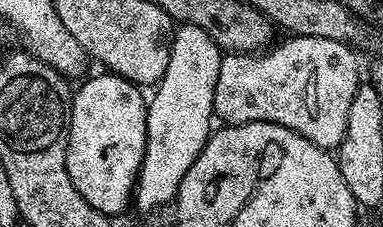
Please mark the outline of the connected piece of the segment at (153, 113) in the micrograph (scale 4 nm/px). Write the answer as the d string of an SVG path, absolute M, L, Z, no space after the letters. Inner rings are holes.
M171 41L168 68L153 87L146 108L146 151L138 173L132 202L142 210L158 210L175 201L178 189L196 156L212 133L210 118L215 117L216 76L220 76L223 55L217 46L181 46Z

